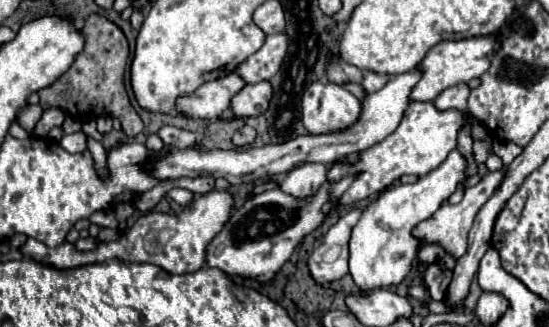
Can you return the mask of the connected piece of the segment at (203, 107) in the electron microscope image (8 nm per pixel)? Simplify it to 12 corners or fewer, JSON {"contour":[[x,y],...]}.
{"contour":[[235,74],[201,84],[177,98],[175,110],[193,120],[215,120],[243,88]]}

